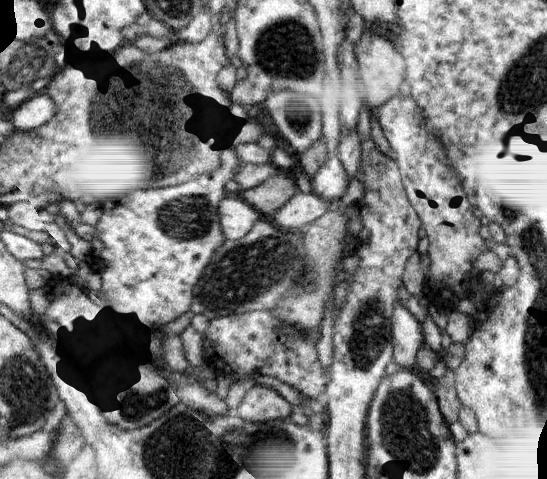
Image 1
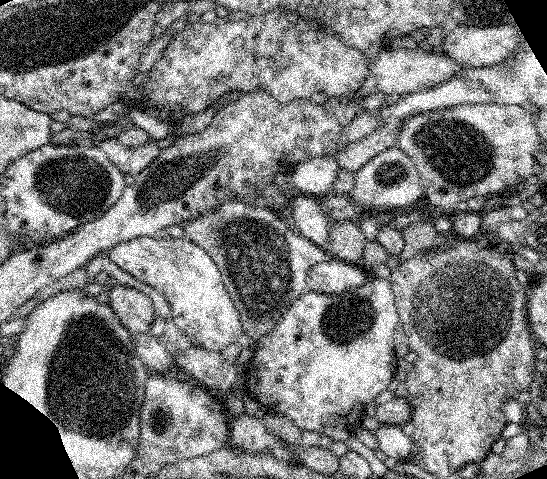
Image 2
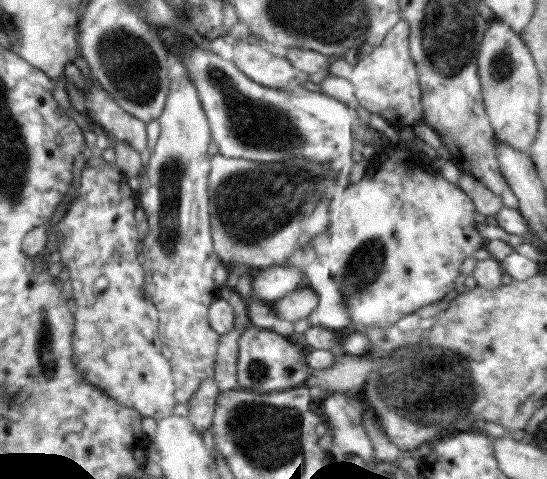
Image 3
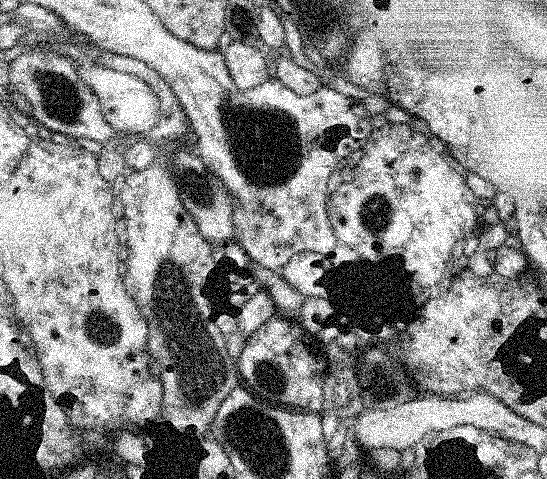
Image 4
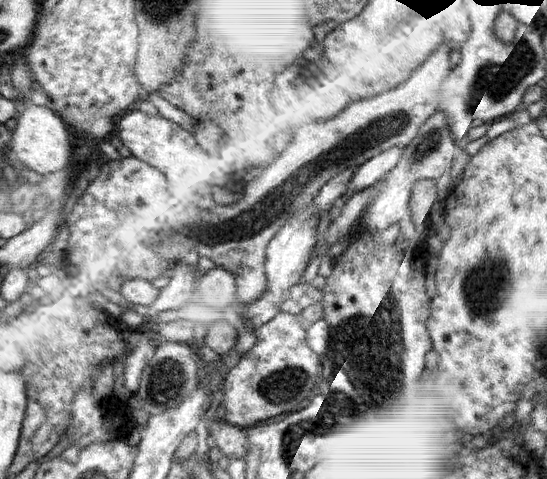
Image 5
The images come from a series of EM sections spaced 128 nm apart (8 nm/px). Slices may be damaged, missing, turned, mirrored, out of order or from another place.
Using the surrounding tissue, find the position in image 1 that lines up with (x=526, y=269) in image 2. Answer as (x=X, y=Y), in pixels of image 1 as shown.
(x=157, y=38)

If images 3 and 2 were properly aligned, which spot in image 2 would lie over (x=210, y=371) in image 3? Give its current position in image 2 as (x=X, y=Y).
(x=360, y=129)

